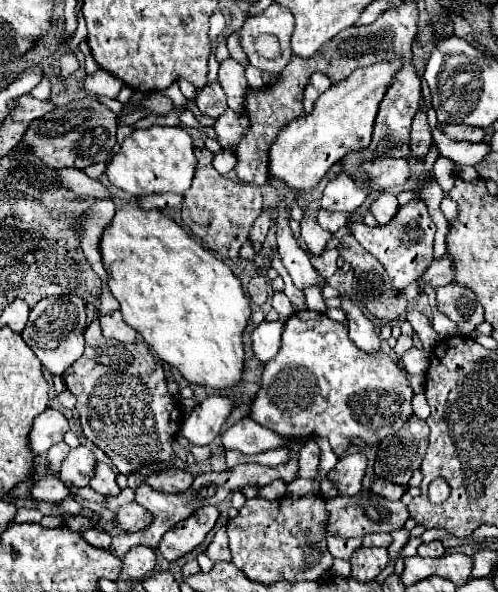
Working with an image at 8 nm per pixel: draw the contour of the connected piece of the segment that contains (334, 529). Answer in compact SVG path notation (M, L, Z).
M362 489L358 495L340 495L336 499L328 499L326 507L330 511L328 519L328 535L338 537L364 537L368 533L392 533L394 529L402 529L408 521L408 507L402 501L388 501L382 495L372 493L370 489Z

